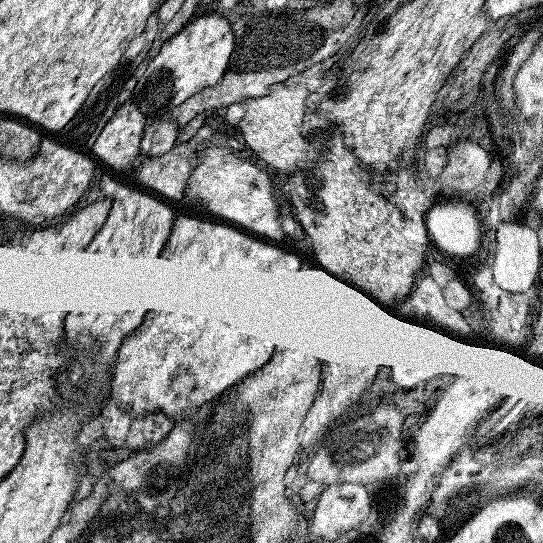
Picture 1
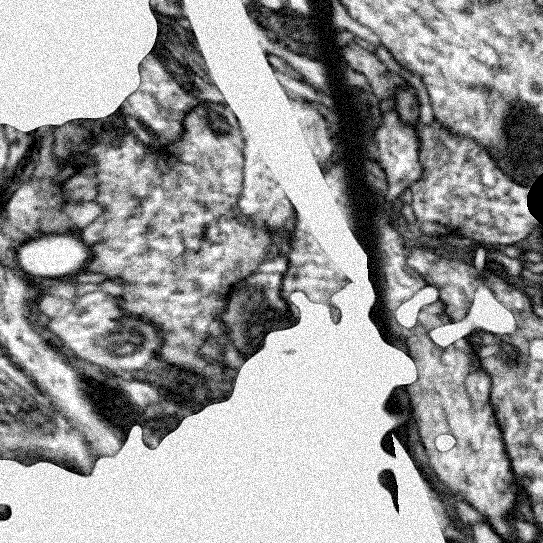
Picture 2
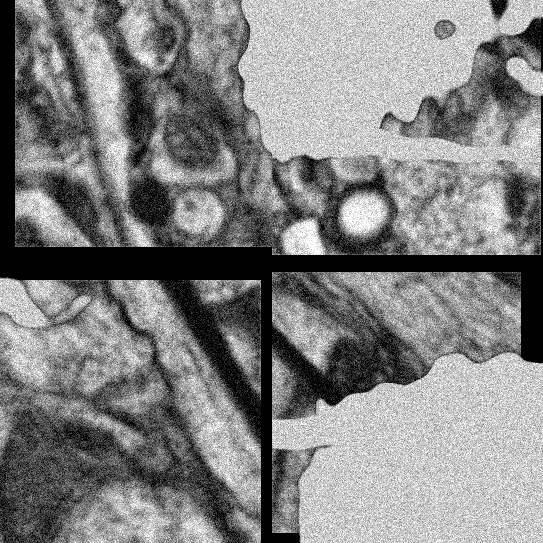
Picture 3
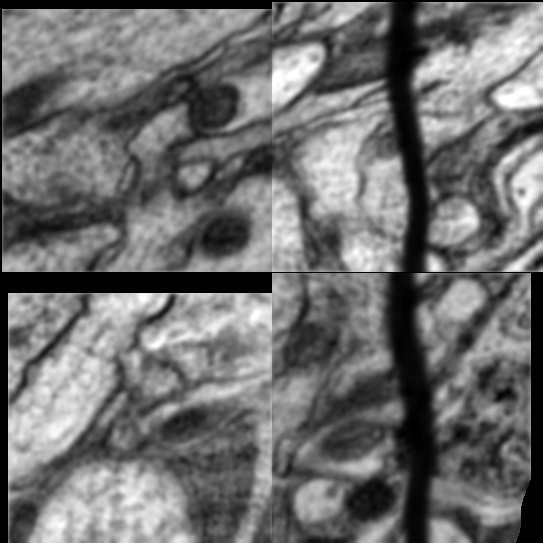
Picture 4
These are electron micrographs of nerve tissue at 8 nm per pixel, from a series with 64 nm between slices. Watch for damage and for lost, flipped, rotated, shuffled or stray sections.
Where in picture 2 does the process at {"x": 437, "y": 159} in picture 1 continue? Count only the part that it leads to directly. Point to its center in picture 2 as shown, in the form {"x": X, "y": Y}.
{"x": 85, "y": 214}

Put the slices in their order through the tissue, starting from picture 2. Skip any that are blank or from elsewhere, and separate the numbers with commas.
2, 4, 3, 1

